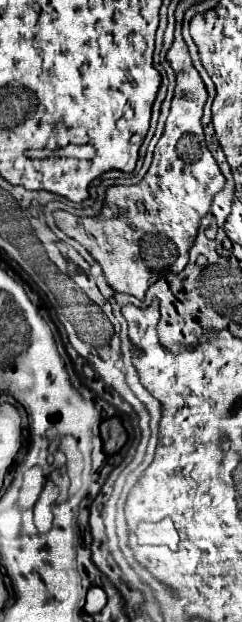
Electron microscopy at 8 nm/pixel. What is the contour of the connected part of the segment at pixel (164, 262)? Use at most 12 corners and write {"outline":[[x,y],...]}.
{"outline":[[180,28],[176,90],[142,182],[54,212],[116,292],[180,272],[226,182]]}

